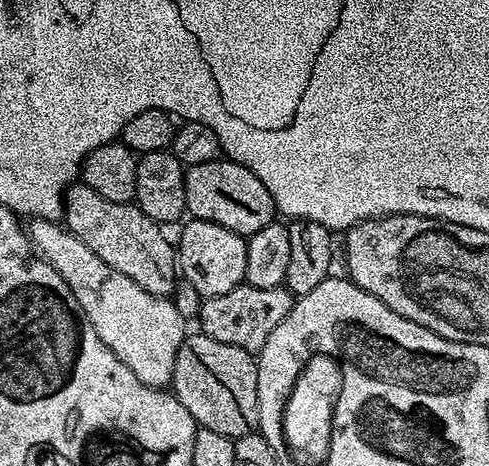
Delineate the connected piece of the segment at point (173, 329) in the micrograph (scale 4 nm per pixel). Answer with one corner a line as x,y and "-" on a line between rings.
32,220
29,225
29,236
39,256
46,259
58,271
61,279
65,279
65,283
69,283
69,291
73,291
77,303
81,303
81,311
85,311
89,323
93,323
93,331
101,335
101,343
105,343
105,347
109,347
113,355
117,355
117,359
121,359
121,363
125,363
125,367
129,367
129,371
133,371
133,375
141,379
141,383
154,389
170,386
173,379
173,363
177,363
177,351
185,336
183,330
185,322
177,311
174,300
171,297
149,295
145,287
137,287
133,279
121,275
121,271
113,271
113,267
97,259
97,255
93,255
93,251
89,251
89,247
85,247
81,239
67,232
62,224

